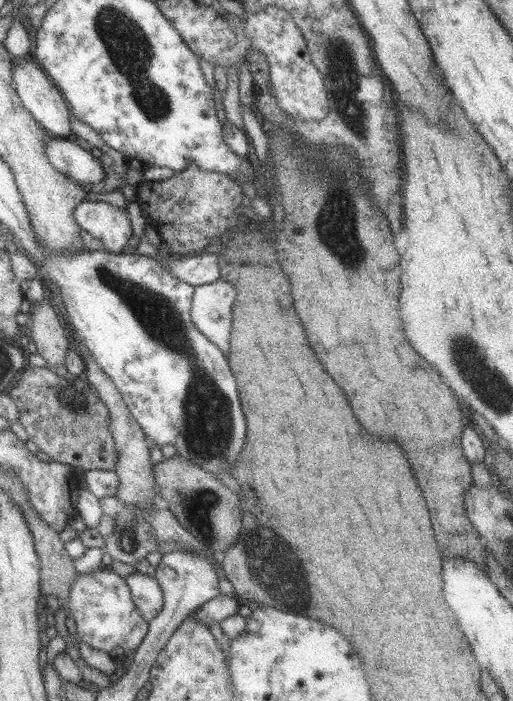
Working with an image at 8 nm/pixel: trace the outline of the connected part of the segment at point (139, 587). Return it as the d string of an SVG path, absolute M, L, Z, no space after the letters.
M131 573L124 577L130 587L131 597L140 616L150 622L163 607L163 590L155 577Z

